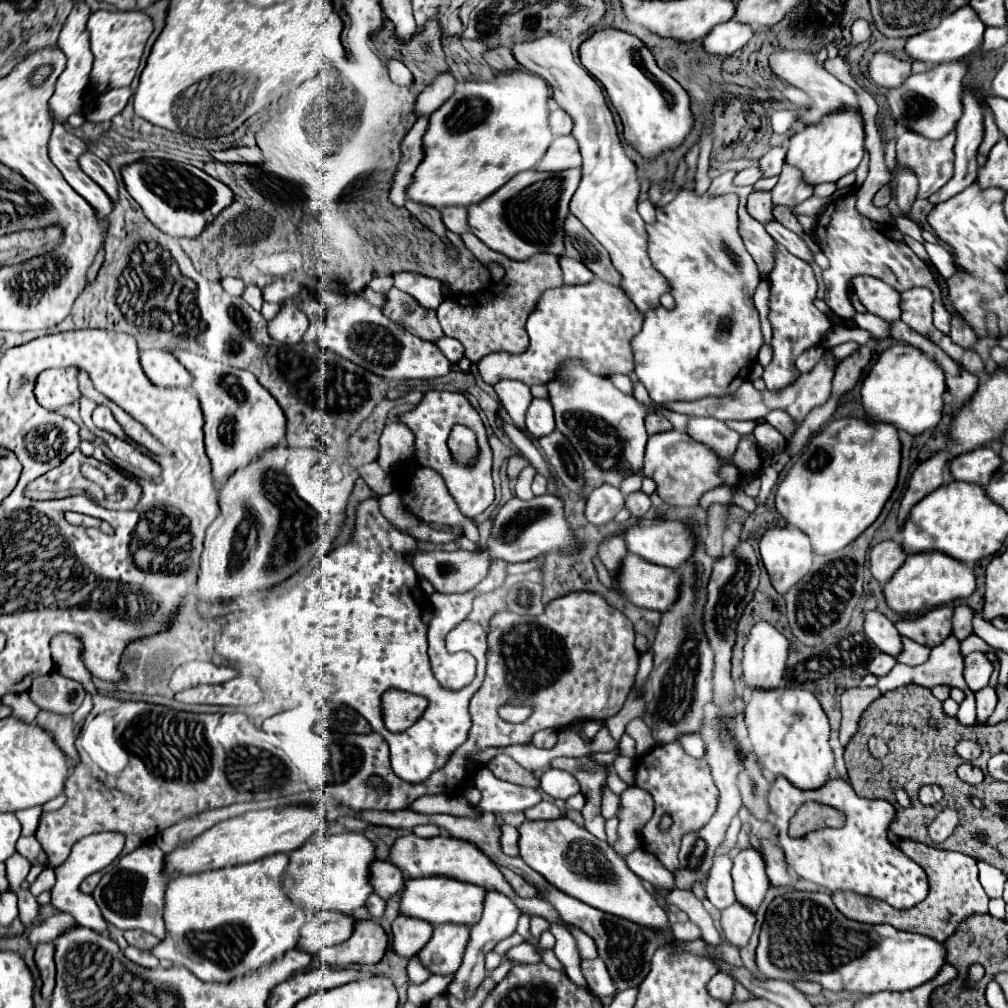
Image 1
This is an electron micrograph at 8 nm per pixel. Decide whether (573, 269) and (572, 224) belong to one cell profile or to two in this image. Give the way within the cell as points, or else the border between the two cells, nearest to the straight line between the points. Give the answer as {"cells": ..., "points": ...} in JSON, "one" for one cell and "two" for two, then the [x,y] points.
{"cells":"two","points":[[562,255],[580,260],[591,269],[591,272],[596,277]]}

